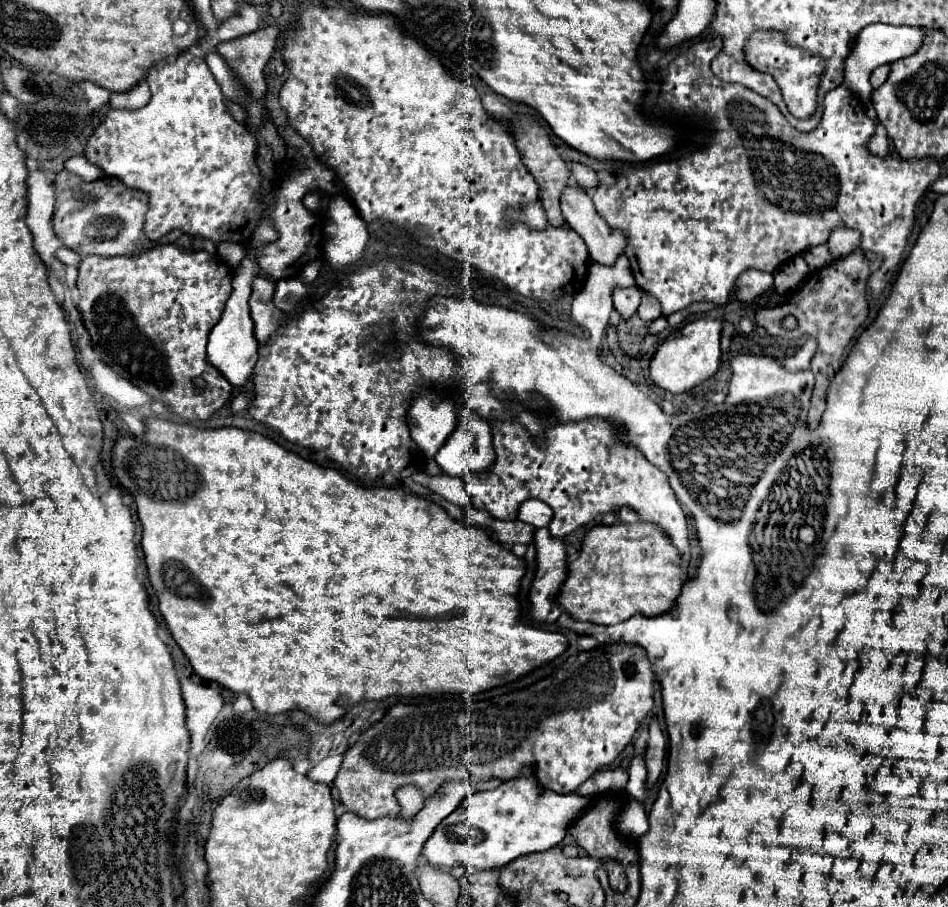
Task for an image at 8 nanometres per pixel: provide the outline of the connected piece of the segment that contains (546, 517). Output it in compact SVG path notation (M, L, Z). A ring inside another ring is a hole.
M531 499L531 501L523 503L521 511L517 515L517 519L525 521L525 523L529 523L533 527L547 527L549 521L551 521L551 517L553 517L553 511L545 503L541 503L537 499L535 501Z

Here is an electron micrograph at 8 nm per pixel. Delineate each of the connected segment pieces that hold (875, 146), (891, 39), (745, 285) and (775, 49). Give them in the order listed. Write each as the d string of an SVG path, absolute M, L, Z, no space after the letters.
M876 119L875 122L875 135L873 135L873 139L869 141L869 149L873 149L873 153L877 153L877 155L887 155L887 151L889 151L889 143L887 143L887 133L885 133L885 127Z
M867 25L861 33L859 39L853 47L853 53L847 57L845 61L845 87L849 87L853 91L853 95L857 95L861 101L869 101L871 99L871 83L869 83L869 75L875 67L885 65L885 63L895 63L907 55L913 55L919 51L921 43L925 39L923 29L919 27L907 27L907 25Z
M745 271L739 275L735 281L735 301L751 301L757 295L763 295L769 291L773 285L773 275L771 273L761 273L761 271Z
M757 31L749 37L745 47L745 61L757 71L771 73L783 91L787 109L797 119L809 119L817 111L817 89L825 71L825 61L805 49L791 47L779 31Z

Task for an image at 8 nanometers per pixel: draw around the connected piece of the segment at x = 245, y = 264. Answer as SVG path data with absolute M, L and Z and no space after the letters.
M247 255L241 261L241 265L237 267L235 279L233 279L233 293L227 301L221 321L213 327L213 331L209 335L209 343L207 343L207 355L209 355L211 365L215 365L225 375L225 379L229 379L229 383L237 389L247 383L251 369L257 361L257 349L259 349L259 343L253 333L255 327L253 327L253 319L251 319L251 309L249 309L253 275L255 275L255 259L251 255Z

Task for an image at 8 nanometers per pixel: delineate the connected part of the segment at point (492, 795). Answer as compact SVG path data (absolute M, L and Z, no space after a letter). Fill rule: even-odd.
M517 777L501 783L493 791L467 795L463 803L449 817L445 817L435 827L435 833L425 841L423 857L427 863L437 867L463 865L477 871L501 869L521 855L547 851L561 843L567 835L567 829L591 805L593 797L579 793L557 795L555 791L541 787L535 777Z

